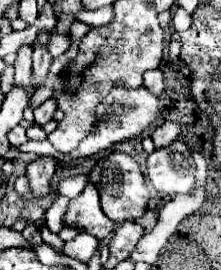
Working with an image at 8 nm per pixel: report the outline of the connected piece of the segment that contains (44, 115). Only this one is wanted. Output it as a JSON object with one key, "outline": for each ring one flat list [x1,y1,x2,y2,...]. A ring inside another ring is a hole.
{"outline":[[52,99,44,101,38,109,34,109,34,119,36,119,36,123,38,123,38,125,48,123,48,121,52,119,52,113,54,113,54,111,56,111,56,103,52,103]]}

